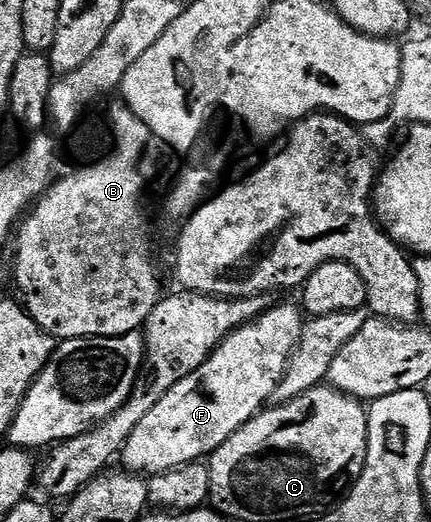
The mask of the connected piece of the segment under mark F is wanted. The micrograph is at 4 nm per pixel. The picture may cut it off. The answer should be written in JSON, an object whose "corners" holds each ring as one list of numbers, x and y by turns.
{"corners":[[288,303,281,307,269,307,268,311,258,316,254,322,247,323,226,336,210,358,202,361,202,365,198,365,198,369,190,373,190,377,182,377,182,381,178,381,178,385,174,385,174,389,170,389,170,393,166,393,166,397,162,397,162,401,158,401,158,405,154,405,154,409,146,413,146,417,142,417,138,429,130,433,128,444,122,452,122,460,124,459,128,466,125,468,141,477,151,477,164,471,173,471,187,463,203,460,214,454,234,432,242,429,246,421,265,410,274,389,278,387,288,368,288,358,294,353,306,322,301,308,296,307,291,307]]}

